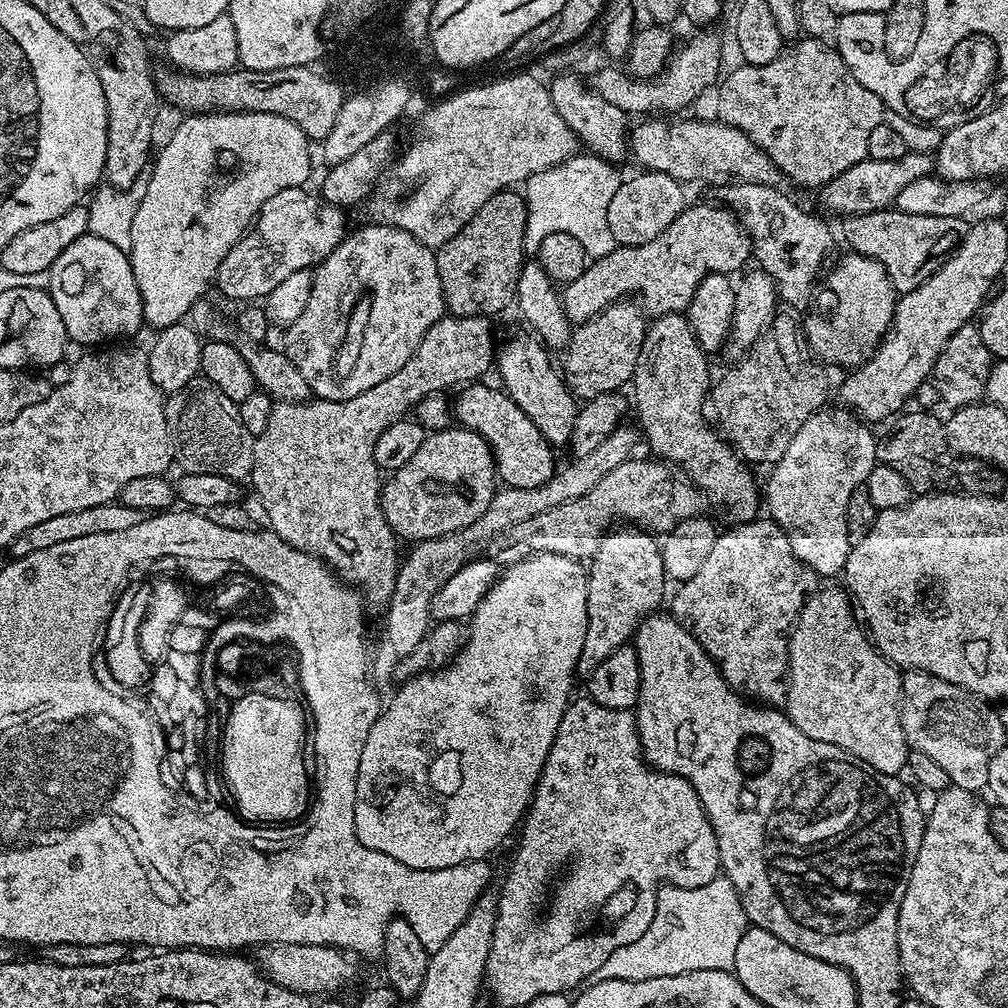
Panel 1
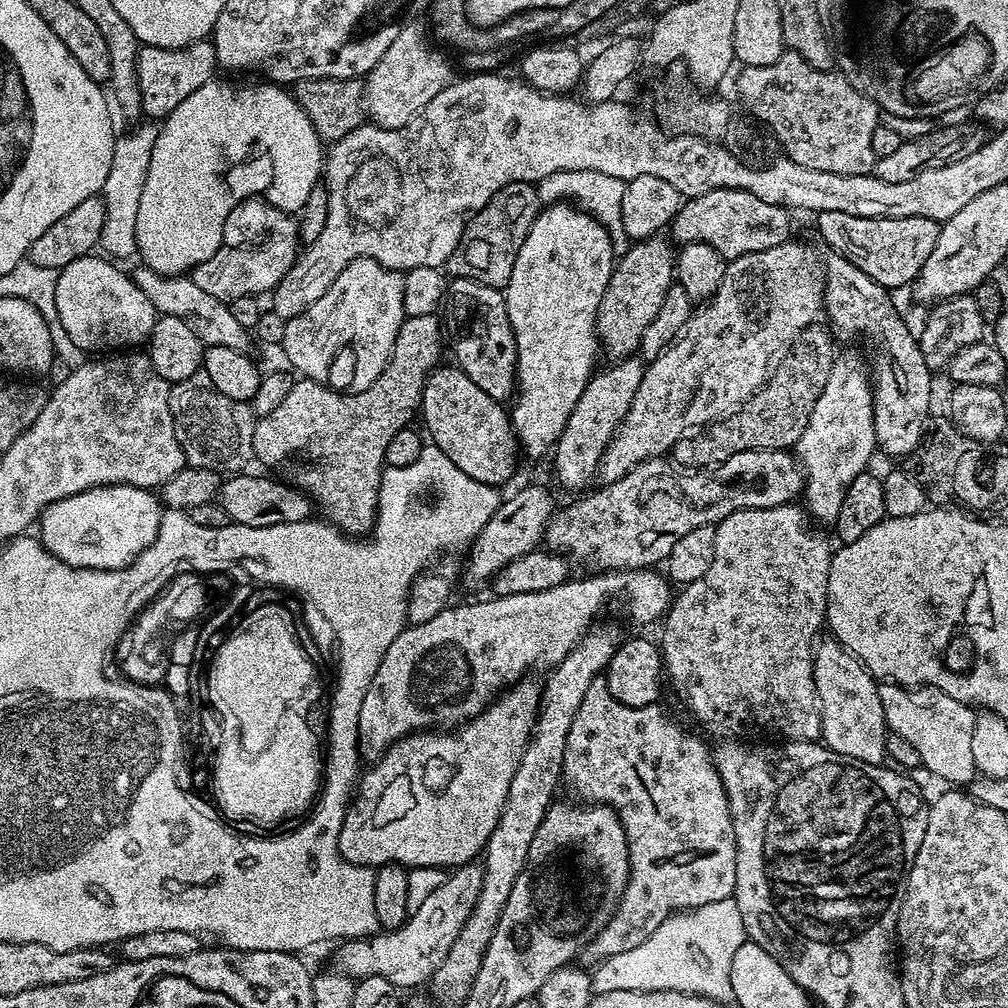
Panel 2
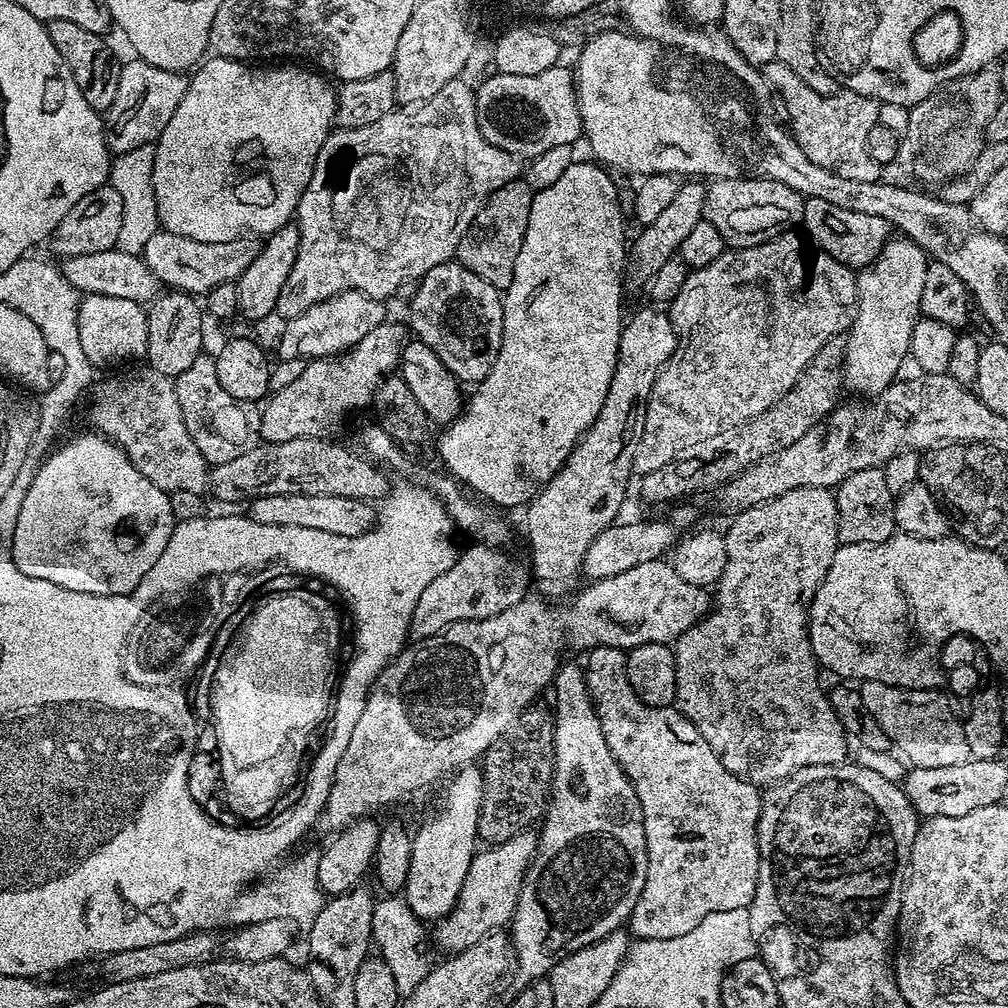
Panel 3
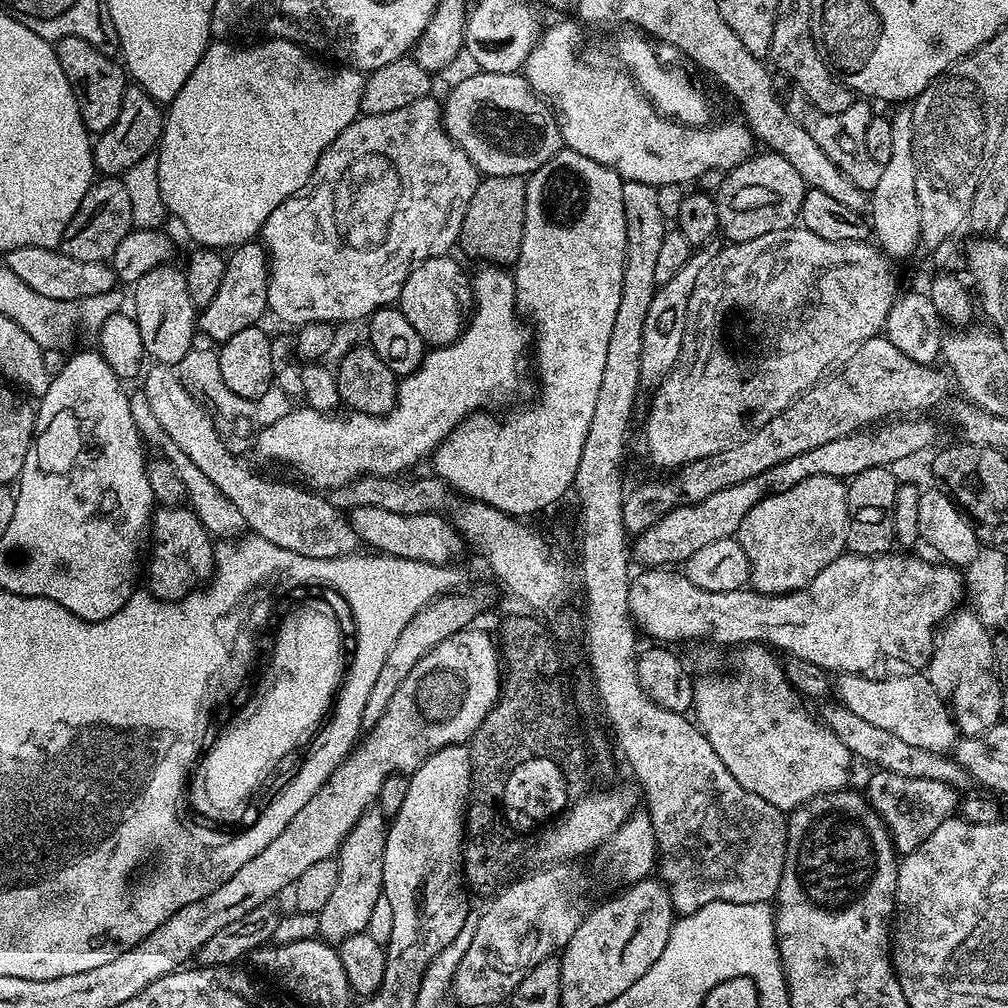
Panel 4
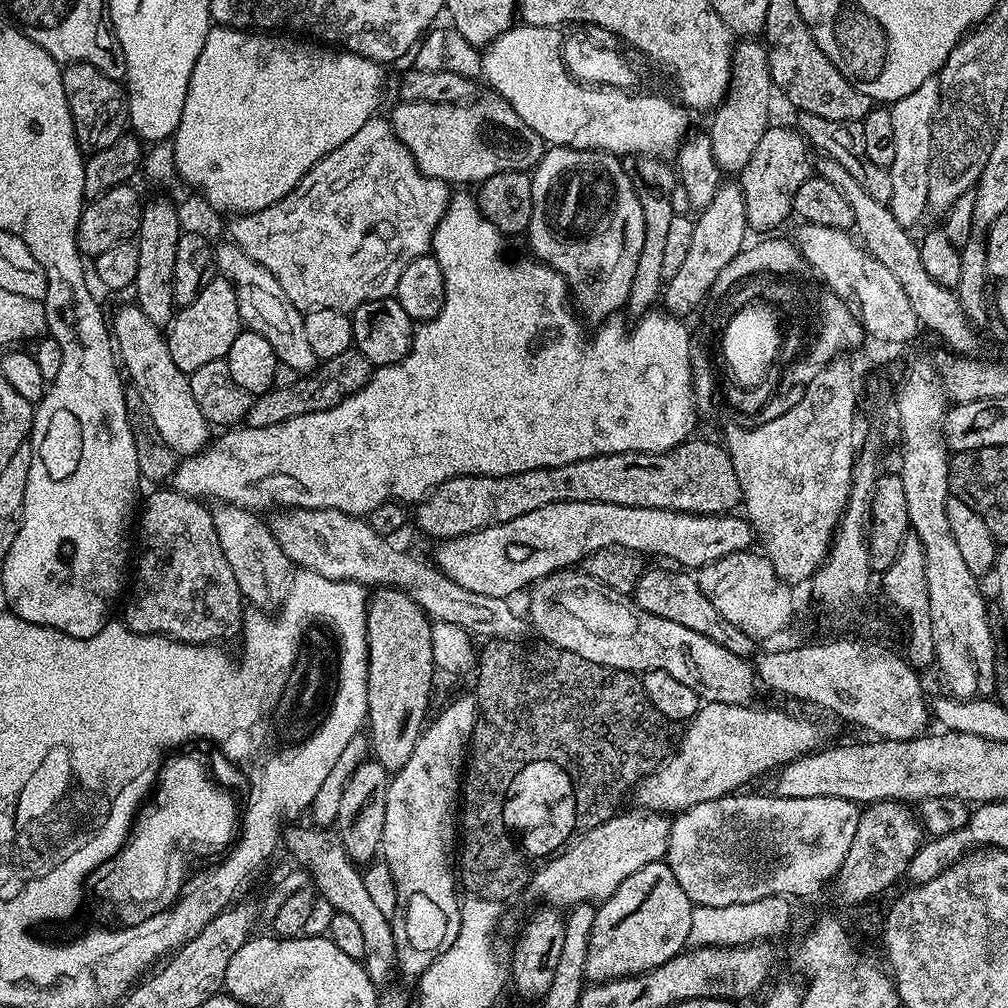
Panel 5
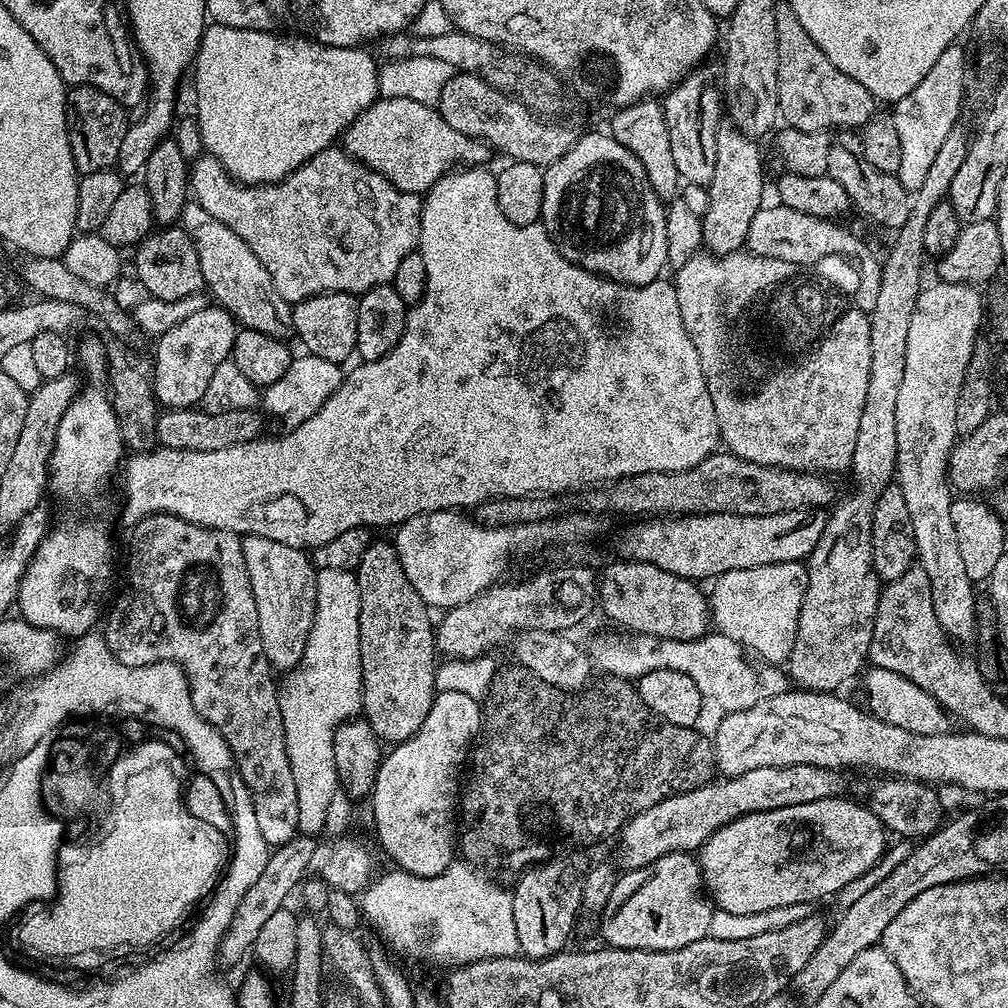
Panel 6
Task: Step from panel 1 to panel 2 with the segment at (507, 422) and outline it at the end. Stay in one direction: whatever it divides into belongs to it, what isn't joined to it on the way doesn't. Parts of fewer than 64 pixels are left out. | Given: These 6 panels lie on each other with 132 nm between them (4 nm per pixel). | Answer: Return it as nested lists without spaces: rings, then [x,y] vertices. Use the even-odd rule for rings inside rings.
[[[444,367],[433,368],[432,373],[424,381],[424,397],[420,399],[419,411],[422,416],[424,412],[423,431],[427,439],[436,444],[438,450],[442,450],[442,454],[446,454],[446,458],[450,458],[450,462],[454,462],[454,466],[462,470],[462,474],[470,474],[470,478],[483,484],[504,486],[516,472],[516,456],[518,457],[518,441],[516,431],[512,429],[509,409],[501,401],[490,398],[490,394],[486,394],[482,386],[470,382],[470,378],[466,378],[461,368]]]

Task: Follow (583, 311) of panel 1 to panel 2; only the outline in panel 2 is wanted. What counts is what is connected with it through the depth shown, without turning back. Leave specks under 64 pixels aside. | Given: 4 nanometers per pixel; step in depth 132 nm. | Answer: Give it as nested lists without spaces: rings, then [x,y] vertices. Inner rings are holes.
[[[719,188],[701,196],[687,197],[672,219],[670,236],[680,246],[690,242],[706,242],[706,246],[714,246],[714,250],[718,250],[725,261],[736,260],[740,256],[754,254],[758,250],[770,250],[785,243],[789,239],[788,216],[789,209],[762,202],[762,198],[754,198],[754,194],[746,190]]]

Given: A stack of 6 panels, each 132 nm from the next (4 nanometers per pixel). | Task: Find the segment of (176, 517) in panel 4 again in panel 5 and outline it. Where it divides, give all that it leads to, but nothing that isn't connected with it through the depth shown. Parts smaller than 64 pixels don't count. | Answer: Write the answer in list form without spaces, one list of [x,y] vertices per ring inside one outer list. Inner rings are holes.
[[[160,486],[152,490],[145,504],[143,501],[138,532],[139,528],[140,557],[134,560],[136,585],[132,588],[132,601],[122,616],[123,623],[143,636],[171,636],[183,644],[215,645],[231,636],[239,637],[246,616],[246,601],[240,594],[238,582],[234,582],[234,570],[230,570],[226,554],[222,554],[222,542],[218,542],[218,530],[214,528],[209,505],[197,497]]]

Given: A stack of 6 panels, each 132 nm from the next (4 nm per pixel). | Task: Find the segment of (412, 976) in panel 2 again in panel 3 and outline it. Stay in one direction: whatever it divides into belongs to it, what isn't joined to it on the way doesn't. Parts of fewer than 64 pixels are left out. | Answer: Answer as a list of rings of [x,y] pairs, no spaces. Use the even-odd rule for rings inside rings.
[[[525,830],[514,834],[514,838],[506,838],[506,842],[477,851],[472,857],[455,908],[450,909],[443,920],[435,925],[436,944],[444,954],[466,950],[474,946],[474,942],[493,935],[497,930],[503,929],[500,928],[503,924],[505,927],[511,921],[522,882],[536,853],[537,839],[535,831]]]

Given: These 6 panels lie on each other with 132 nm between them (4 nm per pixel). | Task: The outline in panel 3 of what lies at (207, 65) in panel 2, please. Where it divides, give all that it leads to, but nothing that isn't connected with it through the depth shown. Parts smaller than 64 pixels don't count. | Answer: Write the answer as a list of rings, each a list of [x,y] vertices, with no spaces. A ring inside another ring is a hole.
[[[132,58],[129,64],[121,63],[118,90],[106,113],[104,137],[109,153],[120,156],[138,146],[155,145],[162,130],[166,130],[170,123],[170,118],[174,118],[174,110],[178,110],[178,102],[182,102],[186,94],[188,81],[189,77],[183,72],[162,70],[139,58]]]

